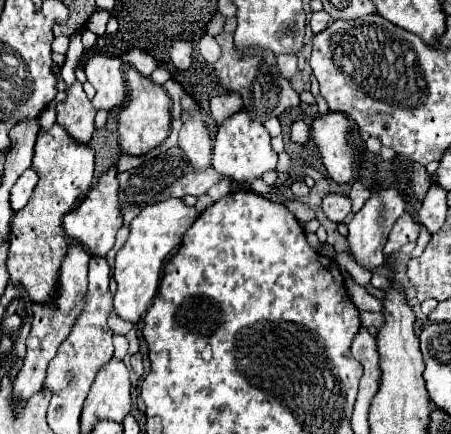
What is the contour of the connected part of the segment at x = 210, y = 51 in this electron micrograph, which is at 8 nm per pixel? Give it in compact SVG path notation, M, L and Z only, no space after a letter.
M203 35L199 39L199 53L203 55L203 59L207 63L215 63L221 57L221 47L217 45L217 41L211 35Z

